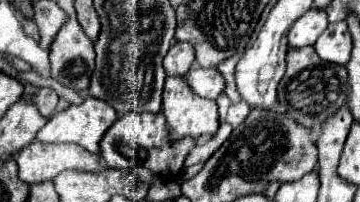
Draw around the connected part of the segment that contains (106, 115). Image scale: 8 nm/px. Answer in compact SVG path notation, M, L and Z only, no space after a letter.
M88 97L82 105L70 105L68 109L56 113L52 119L48 119L48 123L38 131L36 139L42 143L76 143L80 147L84 147L86 151L92 153L100 153L100 139L104 137L104 131L118 119L116 111L104 103L102 99L94 99Z

